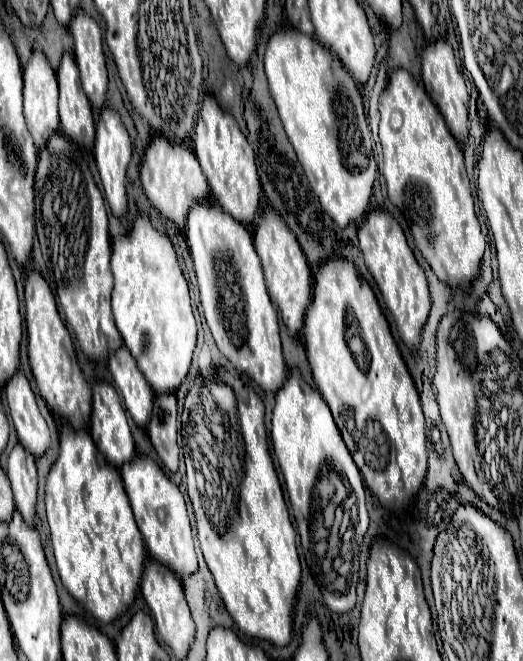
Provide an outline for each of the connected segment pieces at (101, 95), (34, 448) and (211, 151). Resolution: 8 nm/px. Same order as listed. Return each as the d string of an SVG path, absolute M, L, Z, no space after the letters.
M78 9L74 21L70 23L70 33L74 37L74 59L80 69L82 89L96 109L106 103L106 59L102 51L102 31L98 23L84 11Z
M18 371L6 383L6 399L20 445L36 459L42 457L50 447L50 431L38 411L36 395L30 389L30 383L22 371Z
M204 95L200 105L200 115L194 133L194 155L198 157L200 167L208 179L210 195L214 197L214 201L236 221L244 225L254 223L254 219L258 217L262 195L254 151L246 141L244 133L240 131L236 119L228 111L222 111L212 95Z

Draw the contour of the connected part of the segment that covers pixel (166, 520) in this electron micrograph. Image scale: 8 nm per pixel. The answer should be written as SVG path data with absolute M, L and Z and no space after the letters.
M136 457L132 463L126 463L122 469L122 483L126 489L126 495L132 505L132 513L136 519L136 525L144 537L148 555L166 565L172 573L178 577L188 577L198 569L196 551L194 551L194 537L192 527L186 511L184 497L180 489L164 475L164 471L150 459L150 457Z

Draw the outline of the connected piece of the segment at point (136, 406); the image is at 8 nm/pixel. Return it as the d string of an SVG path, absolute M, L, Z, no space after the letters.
M116 349L108 357L108 369L116 383L116 389L124 401L126 411L134 419L134 423L144 429L146 421L150 421L152 405L154 405L154 391L146 385L140 369L134 365L128 349Z

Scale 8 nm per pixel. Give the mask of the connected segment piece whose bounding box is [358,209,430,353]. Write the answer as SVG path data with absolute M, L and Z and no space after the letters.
M376 209L376 211L370 211L364 217L364 221L360 223L358 243L360 243L362 255L364 255L364 263L366 263L368 271L372 273L388 311L394 317L402 343L412 353L416 353L418 345L420 345L420 333L422 333L422 327L424 327L428 311L430 311L430 295L428 295L428 283L426 283L424 271L416 263L414 253L406 243L404 231L400 229L398 221L388 211Z

